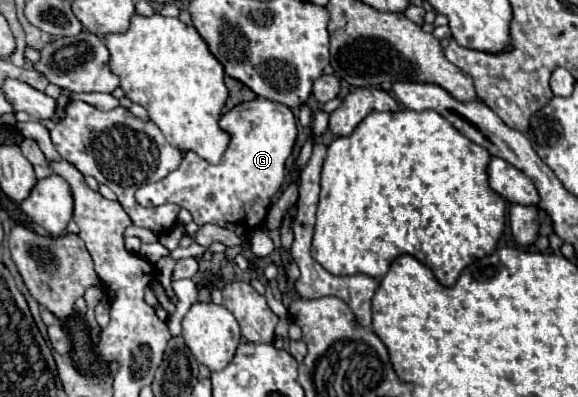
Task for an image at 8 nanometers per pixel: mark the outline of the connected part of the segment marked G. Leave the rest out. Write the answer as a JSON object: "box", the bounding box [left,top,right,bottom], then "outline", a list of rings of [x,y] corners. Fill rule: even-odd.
{"box":[135,97,297,239],"outline":[[[257,97],[227,111],[219,125],[231,133],[231,143],[223,155],[223,163],[211,165],[195,153],[185,153],[177,171],[157,183],[141,185],[135,199],[143,207],[175,203],[189,209],[199,227],[207,223],[219,225],[247,239],[265,225],[269,207],[285,183],[285,163],[293,153],[297,121],[289,107]]]}

